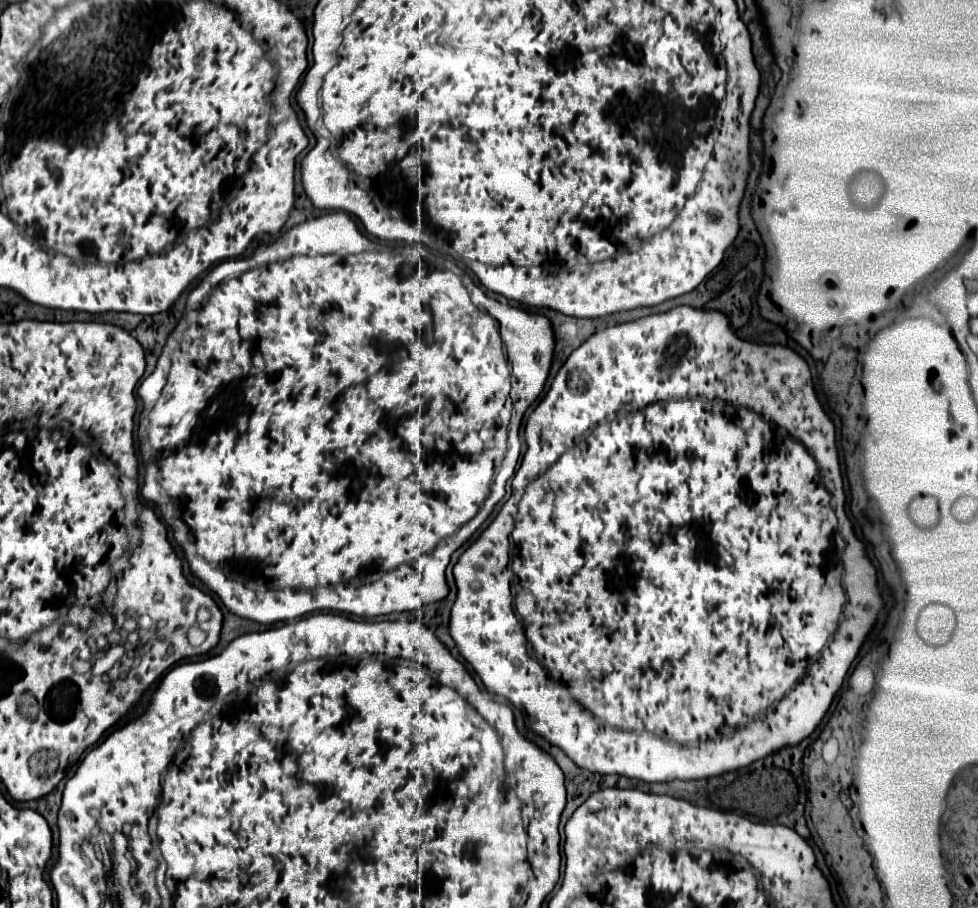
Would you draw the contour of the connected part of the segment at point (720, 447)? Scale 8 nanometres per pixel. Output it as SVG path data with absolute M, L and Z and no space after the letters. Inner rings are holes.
M677 306L665 314L653 314L641 320L599 330L589 340L585 340L567 358L567 362L557 372L547 396L529 414L525 440L527 452L521 460L521 468L513 478L513 482L521 484L523 498L519 498L519 506L515 506L515 526L511 526L511 538L507 538L505 524L493 522L487 528L489 532L485 534L485 546L483 538L479 536L477 542L461 554L453 568L457 600L451 608L449 634L455 640L461 656L475 668L485 688L519 708L525 714L529 730L559 746L579 768L597 774L621 774L645 782L669 782L677 780L679 776L719 776L749 766L751 762L761 760L783 746L791 746L807 738L829 710L833 696L841 688L851 662L855 660L883 606L877 590L875 568L865 554L863 542L855 538L845 509L835 426L815 396L807 362L785 346L761 346L739 340L731 330L727 316L717 310ZM703 398L719 398L723 402ZM807 450L813 454L813 458L807 454ZM837 518L839 532L845 540L845 548L841 552L845 570L841 570L841 564L835 564L835 572L829 572L827 560L833 532L837 528ZM707 544L711 544L711 556L697 556L697 552L703 552L703 546ZM625 580L633 584L633 590L625 590ZM831 634L833 640L829 644L829 656L817 658L819 652L827 646ZM783 696L785 704L775 706Z

